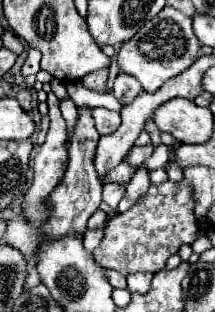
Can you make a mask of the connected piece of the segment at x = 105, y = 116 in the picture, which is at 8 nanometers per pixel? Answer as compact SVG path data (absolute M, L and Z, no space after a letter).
M94 108L92 118L96 122L96 130L100 134L110 134L120 126L120 114L108 108Z

